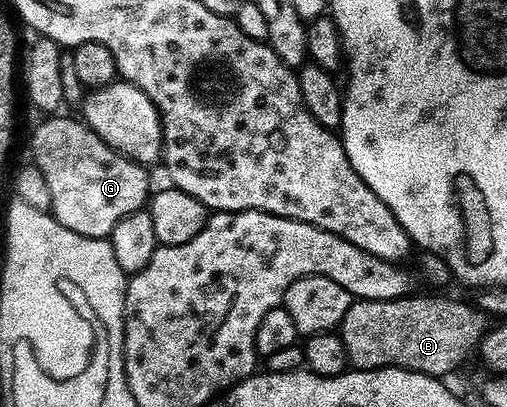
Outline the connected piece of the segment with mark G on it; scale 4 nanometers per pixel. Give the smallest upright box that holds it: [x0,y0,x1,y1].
[31,114,148,237]

